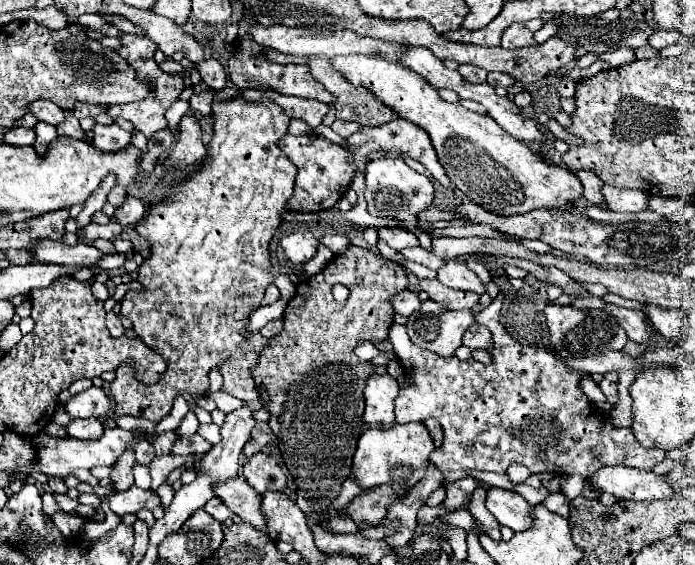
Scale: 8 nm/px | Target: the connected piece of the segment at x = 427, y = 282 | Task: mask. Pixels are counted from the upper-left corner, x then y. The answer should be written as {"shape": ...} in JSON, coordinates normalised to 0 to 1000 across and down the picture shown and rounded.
{"shape":[[[610,494],[604,497],[604,512],[619,522],[619,529],[630,533],[642,547],[679,547],[688,540],[691,522],[679,522],[676,515],[656,515],[639,508],[630,494]]]}

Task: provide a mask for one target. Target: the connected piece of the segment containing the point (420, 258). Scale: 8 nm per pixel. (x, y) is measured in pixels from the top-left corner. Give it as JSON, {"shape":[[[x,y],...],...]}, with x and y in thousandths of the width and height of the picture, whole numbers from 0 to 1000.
{"shape":[[[604,435],[583,439],[577,444],[577,448],[587,460],[612,469],[614,474],[626,480],[629,480],[643,464],[643,460],[622,451],[619,446]]]}

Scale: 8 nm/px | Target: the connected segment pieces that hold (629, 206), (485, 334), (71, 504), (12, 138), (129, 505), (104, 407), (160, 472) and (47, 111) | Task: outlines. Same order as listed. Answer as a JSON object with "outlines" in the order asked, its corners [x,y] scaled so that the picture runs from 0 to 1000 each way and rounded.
{"outlines":[[[[872,324],[866,327],[866,345],[881,373],[898,373],[898,377],[918,377],[929,370],[932,363],[932,345],[927,338],[915,335],[889,335],[889,331],[875,331]]],[[[679,572],[679,579],[671,586],[668,593],[668,611],[673,618],[708,618],[708,593],[705,586],[696,579],[696,575],[688,575],[688,572]]],[[[78,873],[78,883],[83,887],[83,894],[86,894],[95,908],[106,908],[106,912],[112,912],[112,915],[127,919],[124,912],[115,912],[115,908],[112,908],[112,897],[115,897],[115,887],[112,887],[112,883],[101,883],[98,876],[83,876],[83,873]]],[[[35,225],[9,228],[6,250],[12,257],[46,257],[49,253],[49,232],[46,228],[35,228]]],[[[190,858],[181,869],[167,869],[167,873],[155,876],[153,887],[170,915],[176,915],[181,908],[199,908],[201,901],[222,901],[224,894],[230,894],[227,876],[222,876],[219,869],[207,869],[196,858]]],[[[129,685],[121,696],[112,696],[95,713],[95,727],[104,738],[138,738],[150,742],[161,727],[161,706],[141,685]]],[[[281,804],[223,807],[214,823],[219,844],[217,865],[224,867],[252,828],[281,818],[282,807]]],[[[55,175],[52,182],[43,182],[37,200],[46,200],[55,214],[66,214],[72,221],[83,221],[92,214],[92,200],[86,196],[86,189],[81,189],[81,182],[66,175]]]]}

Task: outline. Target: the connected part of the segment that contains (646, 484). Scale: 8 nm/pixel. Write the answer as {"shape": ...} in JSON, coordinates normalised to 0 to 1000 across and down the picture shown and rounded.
{"shape":[[[866,827],[849,844],[866,869],[886,876],[889,883],[906,887],[938,887],[938,883],[967,883],[970,862],[955,841],[944,841],[929,830],[912,827]]]}

